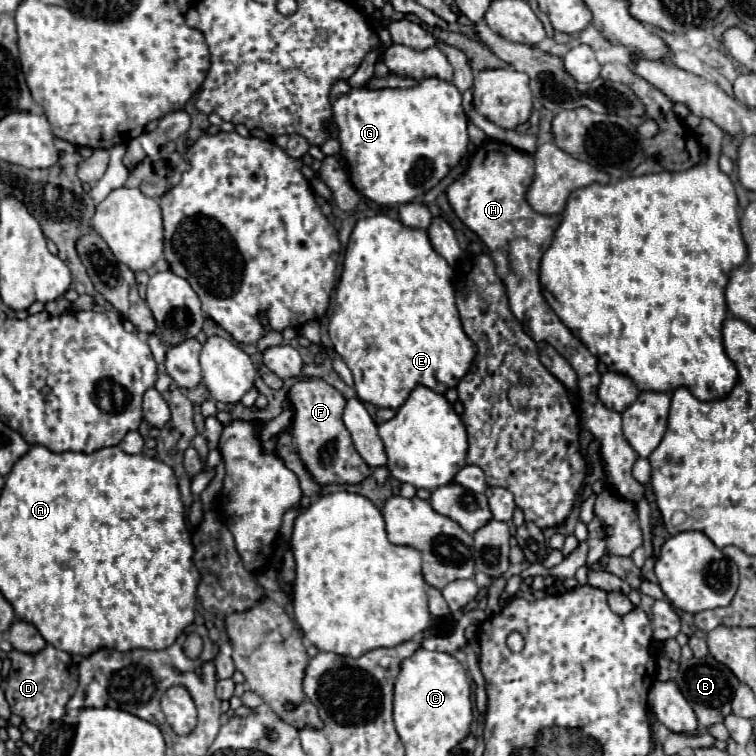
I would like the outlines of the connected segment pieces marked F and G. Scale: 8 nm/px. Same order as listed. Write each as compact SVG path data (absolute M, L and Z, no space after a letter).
M321 377L299 379L287 393L287 399L293 405L293 425L291 435L297 443L297 455L305 463L307 471L319 485L357 485L371 475L371 467L361 459L353 447L351 435L343 425L343 407L345 397Z
M437 77L407 89L351 89L333 103L333 121L353 187L387 207L425 195L425 189L433 189L467 153L461 93L453 83Z

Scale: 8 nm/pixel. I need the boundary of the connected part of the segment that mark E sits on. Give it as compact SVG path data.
M382 212L375 215L375 217L367 217L367 219L357 221L357 225L355 225L351 237L349 237L345 253L347 253L347 257L343 261L343 273L341 273L341 279L339 279L339 285L337 285L337 291L335 291L335 305L333 305L333 313L331 313L331 321L329 321L329 337L331 337L331 343L333 343L335 351L341 355L341 359L347 363L347 367L351 369L351 373L355 377L357 397L365 403L371 403L371 405L379 407L379 409L383 409L383 407L399 409L417 385L425 385L425 387L429 387L437 393L445 393L447 389L455 387L459 383L459 379L469 371L477 349L475 349L473 341L465 335L465 331L461 327L452 279L455 270L441 255L437 255L433 251L433 247L429 243L429 237L427 237L427 231L405 227L399 219L391 219L388 214Z

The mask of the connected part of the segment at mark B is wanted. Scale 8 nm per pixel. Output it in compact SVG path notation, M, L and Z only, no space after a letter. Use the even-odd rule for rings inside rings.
M711 655L701 657L701 659L695 659L695 657L683 659L679 663L679 673L675 677L675 683L679 685L681 693L691 703L691 707L695 709L701 727L721 723L731 713L733 691L737 691L737 687L739 687L739 679L731 673L731 669L725 667L723 663L715 661L715 657L711 657Z

